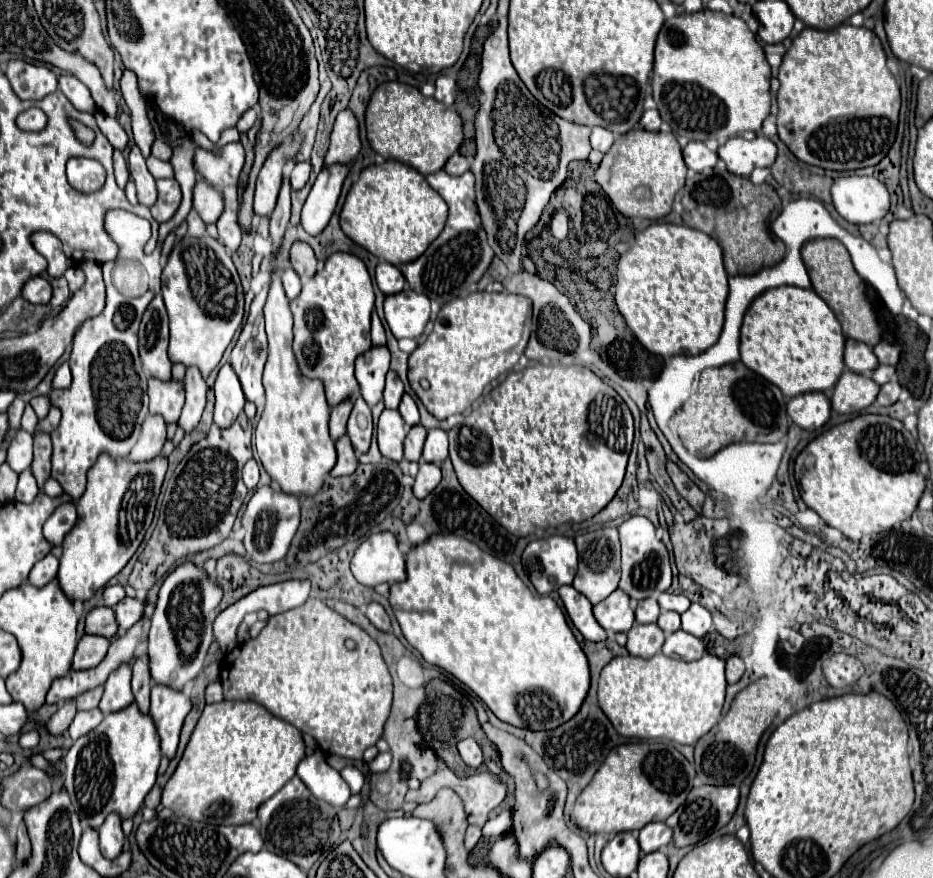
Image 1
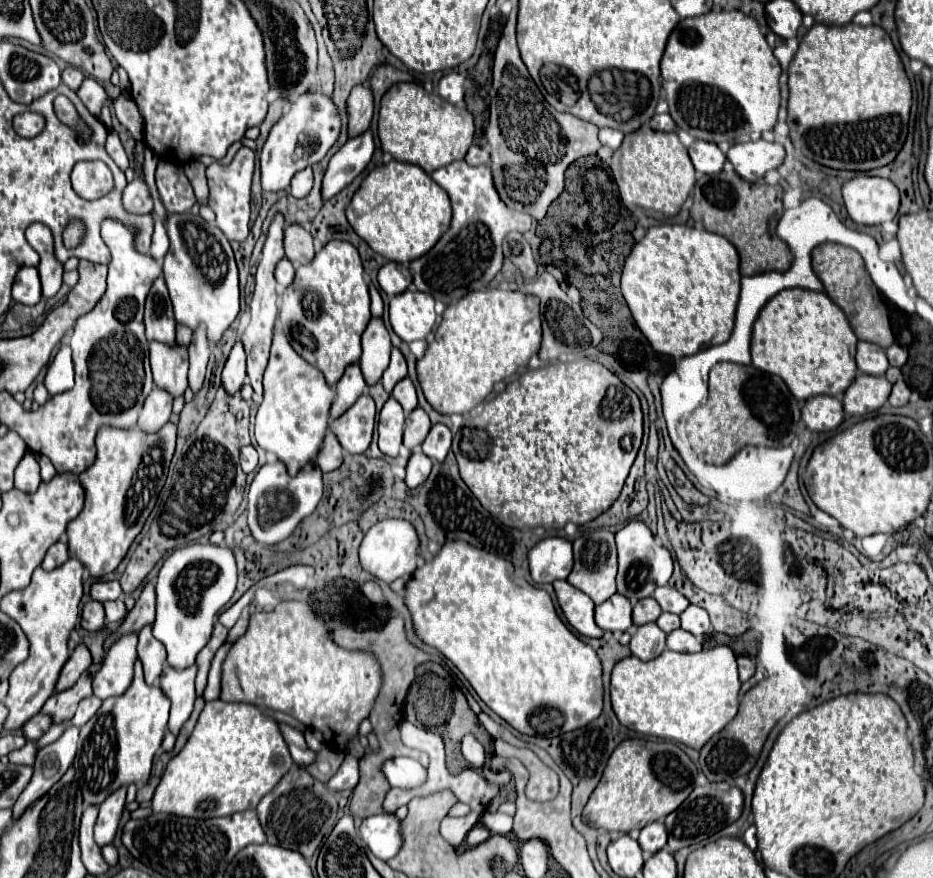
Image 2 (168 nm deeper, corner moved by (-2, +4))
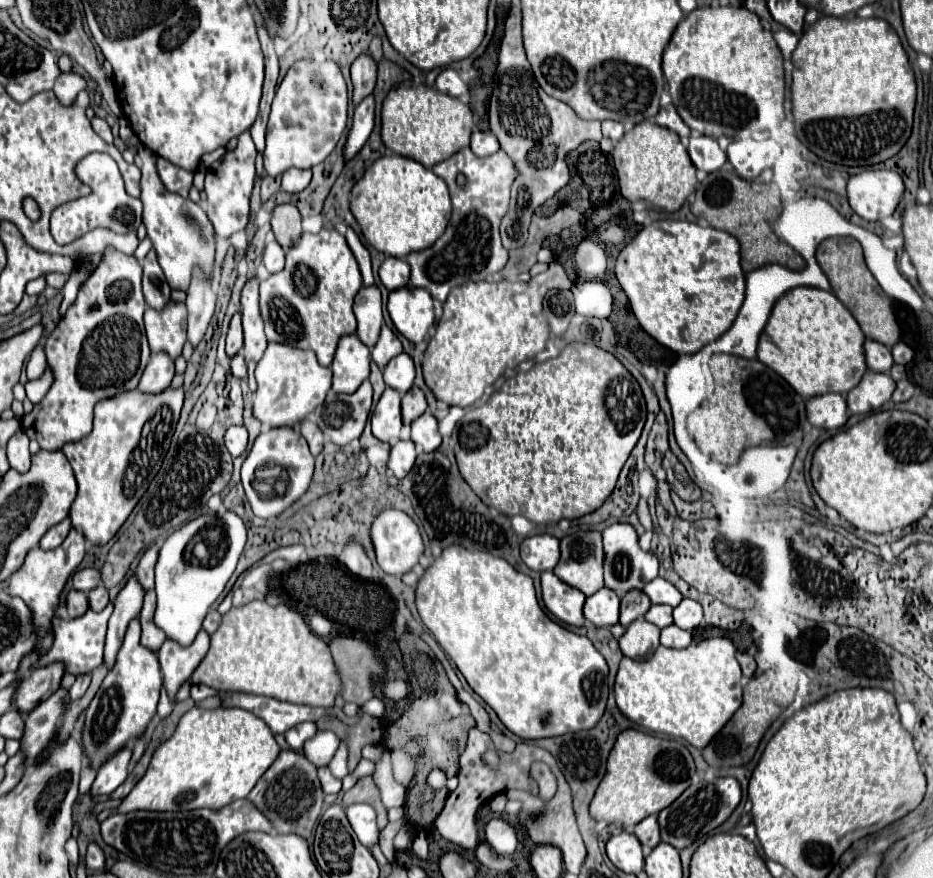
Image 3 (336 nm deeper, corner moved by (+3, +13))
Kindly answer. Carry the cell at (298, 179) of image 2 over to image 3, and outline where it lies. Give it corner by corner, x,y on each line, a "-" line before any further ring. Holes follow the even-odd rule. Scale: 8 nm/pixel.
289,169
283,173
281,189
287,193
301,193
311,181
311,171
309,169

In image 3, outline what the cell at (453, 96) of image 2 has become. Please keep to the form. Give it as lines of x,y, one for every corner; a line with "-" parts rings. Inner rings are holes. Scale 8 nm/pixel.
445,69
445,71
441,71
439,73
439,77
437,77
437,81
435,81
435,85
437,85
437,89
441,91
441,93
447,93
447,95
451,95
451,97
467,97
467,93
469,93
469,87
467,87
467,83
459,77
459,73
455,71
455,69

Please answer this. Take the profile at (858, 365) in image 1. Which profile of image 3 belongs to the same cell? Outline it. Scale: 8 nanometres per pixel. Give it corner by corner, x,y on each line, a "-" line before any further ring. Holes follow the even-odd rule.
871,339
865,341
865,357
867,357
869,371
877,371
877,373
889,373
889,369
895,363
891,359
891,349

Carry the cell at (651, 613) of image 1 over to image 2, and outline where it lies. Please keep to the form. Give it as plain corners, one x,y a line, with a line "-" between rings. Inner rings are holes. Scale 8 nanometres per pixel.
644,598
634,606
634,624
648,624
648,622
656,622
658,616
662,614
660,606
656,604
654,598

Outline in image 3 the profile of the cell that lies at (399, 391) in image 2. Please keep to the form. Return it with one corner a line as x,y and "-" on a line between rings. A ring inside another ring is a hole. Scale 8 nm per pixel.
401,353
395,359
391,359
387,367
383,369
383,379
387,387
397,389
399,393
405,393
413,385
413,379
415,379
413,359
407,353

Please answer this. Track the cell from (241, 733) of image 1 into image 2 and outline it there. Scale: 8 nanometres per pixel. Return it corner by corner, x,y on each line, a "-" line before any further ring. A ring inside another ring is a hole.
212,700
206,702
186,746
168,762
166,772
154,792
152,810
188,818
216,818
254,810
262,796
274,790
274,786
290,770
290,766
292,756
288,756
288,744
284,744
284,736
280,736
280,726
274,718
266,716
252,704

